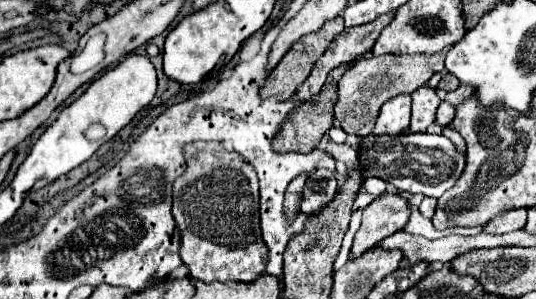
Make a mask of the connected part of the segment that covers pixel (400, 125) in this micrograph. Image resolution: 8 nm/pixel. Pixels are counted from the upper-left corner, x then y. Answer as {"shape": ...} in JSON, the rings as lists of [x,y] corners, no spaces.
{"shape":[[[401,94],[391,100],[387,100],[381,106],[375,132],[373,134],[401,134],[409,128],[409,116],[411,116],[411,96]]]}

